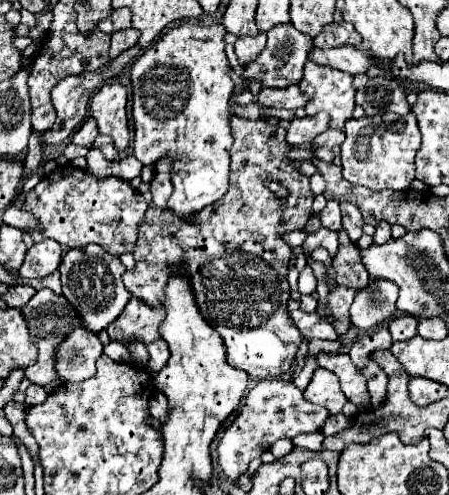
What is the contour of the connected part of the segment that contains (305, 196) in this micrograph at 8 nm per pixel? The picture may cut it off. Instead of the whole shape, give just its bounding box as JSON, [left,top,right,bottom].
[123,115,313,379]

